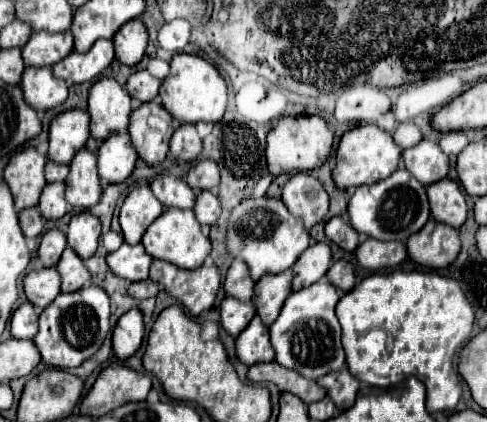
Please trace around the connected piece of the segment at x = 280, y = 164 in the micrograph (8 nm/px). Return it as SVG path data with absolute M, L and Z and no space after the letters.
M285 116L275 122L275 126L267 134L267 166L273 176L293 174L293 172L307 172L313 168L323 166L331 152L333 132L319 116Z

